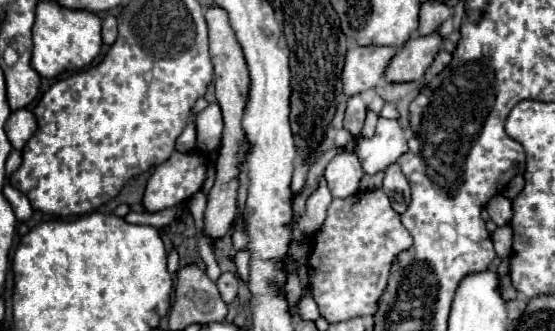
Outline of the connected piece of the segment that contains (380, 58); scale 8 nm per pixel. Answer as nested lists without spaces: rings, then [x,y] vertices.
[[[356,46],[350,48],[346,54],[346,64],[342,72],[344,82],[344,94],[352,96],[358,92],[364,92],[368,88],[374,88],[396,54],[398,48],[394,46]]]

